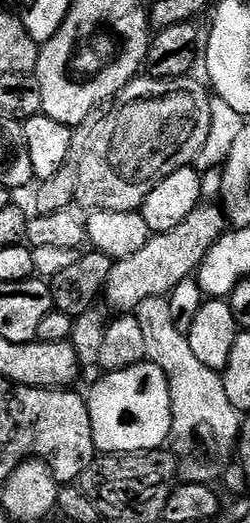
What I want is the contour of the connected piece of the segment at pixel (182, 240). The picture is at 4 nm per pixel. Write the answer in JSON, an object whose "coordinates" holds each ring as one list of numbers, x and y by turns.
{"coordinates":[[201,205,177,229,169,229,169,233,152,234,143,249,112,262,109,281,103,288,102,298,115,313,133,313,141,305,141,301,149,301,149,297,167,297,174,288,186,279,192,278,202,265,202,259,209,253,211,246,218,242,228,230,229,222,226,214,215,205]]}

